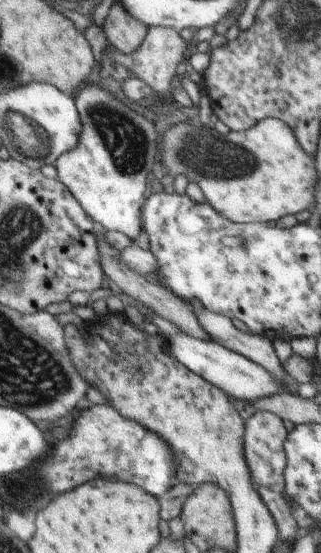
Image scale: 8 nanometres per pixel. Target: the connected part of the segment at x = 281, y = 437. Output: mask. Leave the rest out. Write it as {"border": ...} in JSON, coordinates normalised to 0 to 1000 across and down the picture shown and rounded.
{"border":[[[801,743],[760,761],[760,830],[779,866],[794,881],[829,881],[854,892],[879,893],[888,888],[888,850],[894,844],[891,816],[885,797],[897,790],[897,779],[885,770],[885,761],[835,743]]]}

